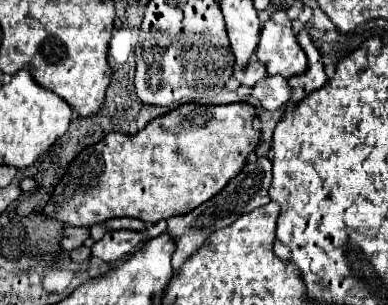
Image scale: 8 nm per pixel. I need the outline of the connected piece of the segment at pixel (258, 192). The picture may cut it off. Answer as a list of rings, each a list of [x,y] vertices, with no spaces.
[[[251,155],[249,161],[245,163],[245,167],[241,169],[241,173],[237,177],[233,177],[225,185],[225,189],[221,189],[215,197],[211,197],[209,201],[205,201],[203,205],[195,207],[193,211],[189,211],[185,215],[175,215],[175,217],[167,219],[167,233],[171,237],[175,237],[175,241],[177,241],[177,249],[173,253],[173,269],[179,269],[183,265],[183,261],[187,257],[191,257],[213,231],[231,225],[235,219],[239,219],[243,213],[253,211],[255,207],[267,205],[271,201],[269,193],[267,193],[269,185],[271,185],[271,161],[269,161],[269,157],[267,155],[263,155],[263,157]]]

